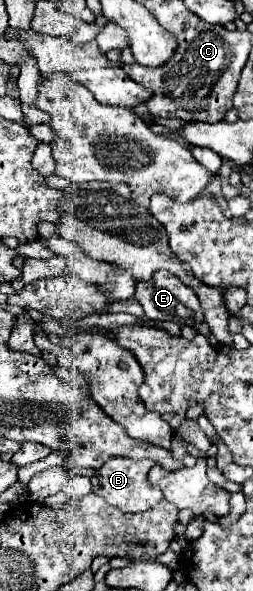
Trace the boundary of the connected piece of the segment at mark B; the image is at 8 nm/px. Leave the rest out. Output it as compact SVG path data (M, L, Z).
M109 458L91 478L93 482L93 492L103 496L109 504L117 506L123 512L143 512L159 504L163 500L163 492L159 488L153 488L147 480L149 470L155 466L151 460L129 460L129 458Z

